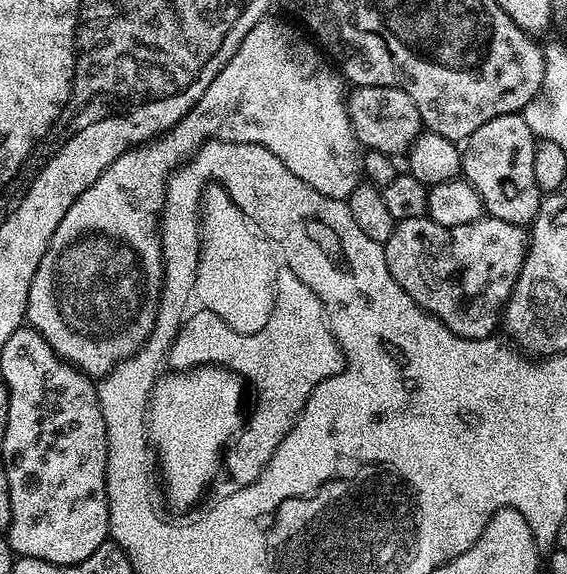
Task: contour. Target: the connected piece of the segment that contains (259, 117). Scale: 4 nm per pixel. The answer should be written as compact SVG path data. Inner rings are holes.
M271 19L258 20L253 26L253 30L249 30L249 34L245 34L241 46L237 46L233 58L229 58L229 62L223 67L221 74L217 74L217 78L213 78L213 82L209 82L205 94L201 94L199 101L169 131L162 132L155 139L147 141L146 144L139 144L135 148L129 149L125 154L121 154L121 158L117 158L117 162L109 165L101 174L101 178L97 178L97 182L93 182L93 186L89 186L89 190L82 192L77 198L77 202L73 202L73 206L69 206L65 218L61 218L61 226L57 226L57 230L37 266L37 274L33 274L33 282L29 286L25 320L30 327L39 331L41 338L45 338L45 342L49 342L49 346L53 346L53 350L62 360L68 360L73 367L84 372L85 375L92 378L108 376L120 362L132 356L149 338L159 313L159 299L165 294L165 288L163 288L165 257L161 235L161 217L163 204L167 200L167 180L176 168L183 167L199 151L202 144L209 140L224 140L225 142L245 142L246 144L265 146L265 150L269 150L274 156L281 158L281 162L285 162L285 166L289 166L289 170L293 170L293 174L297 178L301 178L301 182L313 186L313 190L317 190L329 198L346 200L347 195L361 183L363 152L355 132L351 129L345 87L343 88L343 84L345 85L344 77L328 63L324 53L298 27L295 27L296 29L290 28L283 20Z

